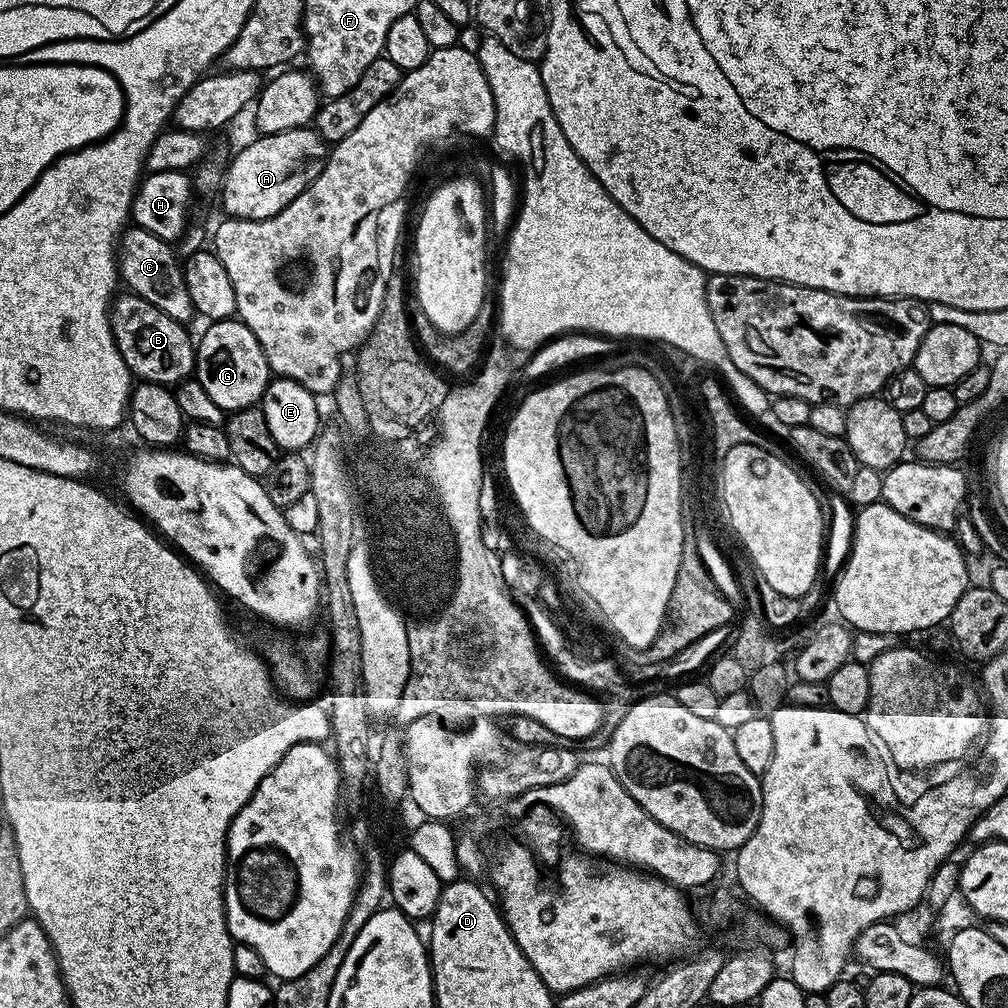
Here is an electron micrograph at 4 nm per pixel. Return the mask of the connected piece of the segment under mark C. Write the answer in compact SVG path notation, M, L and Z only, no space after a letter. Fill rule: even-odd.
M135 226L125 227L118 240L118 272L131 291L162 310L162 314L181 322L188 322L194 316L181 261L169 241L159 240L154 234Z

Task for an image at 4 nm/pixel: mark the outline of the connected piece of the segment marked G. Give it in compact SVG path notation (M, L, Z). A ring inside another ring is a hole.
M239 318L217 320L207 327L200 340L198 336L195 345L194 378L225 413L231 414L259 405L270 379L270 369L258 338L254 338L254 334Z

